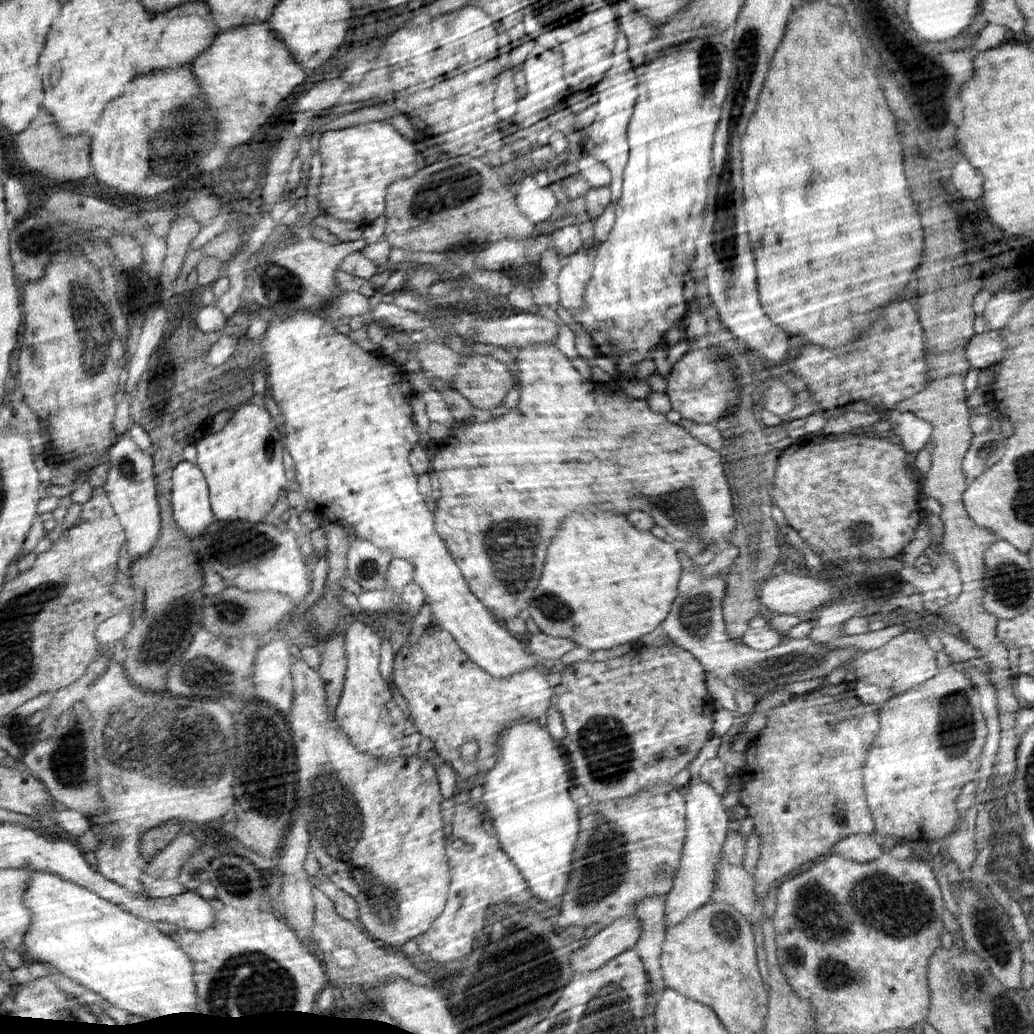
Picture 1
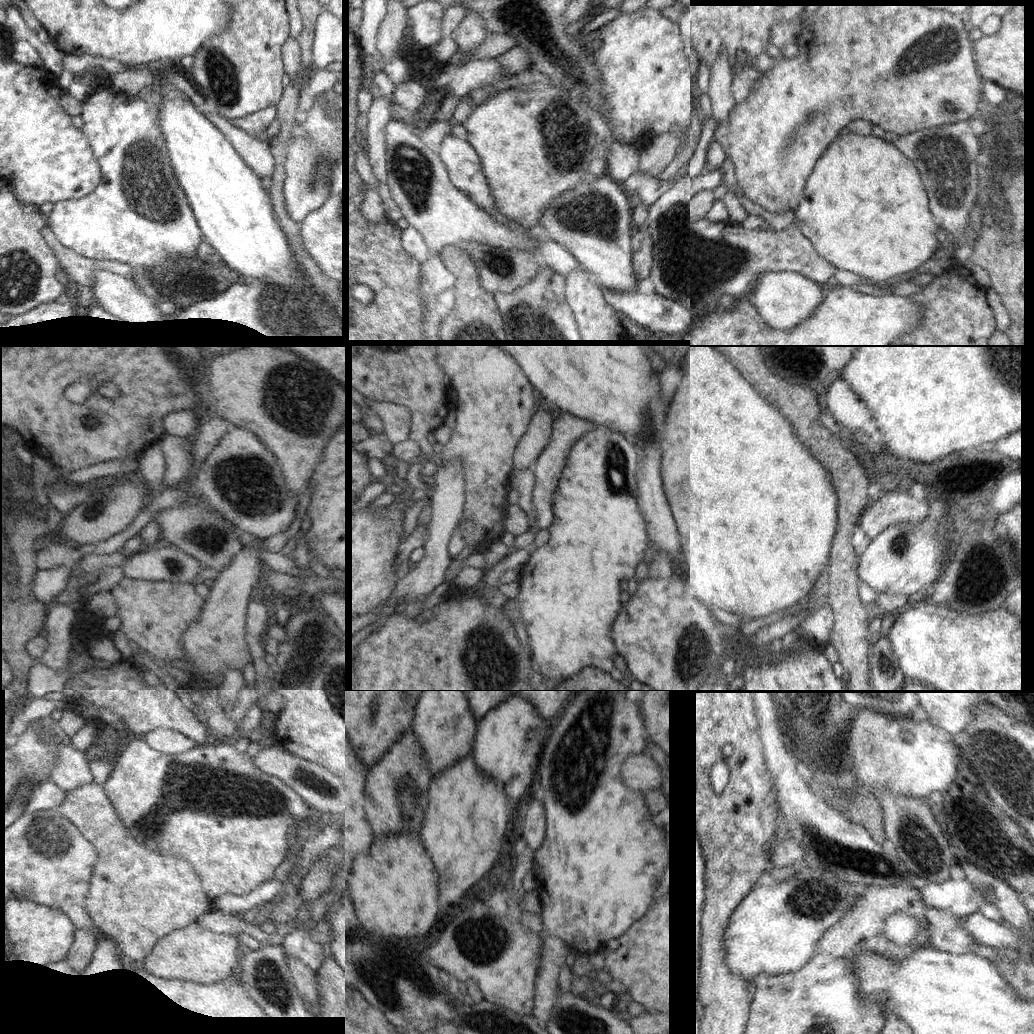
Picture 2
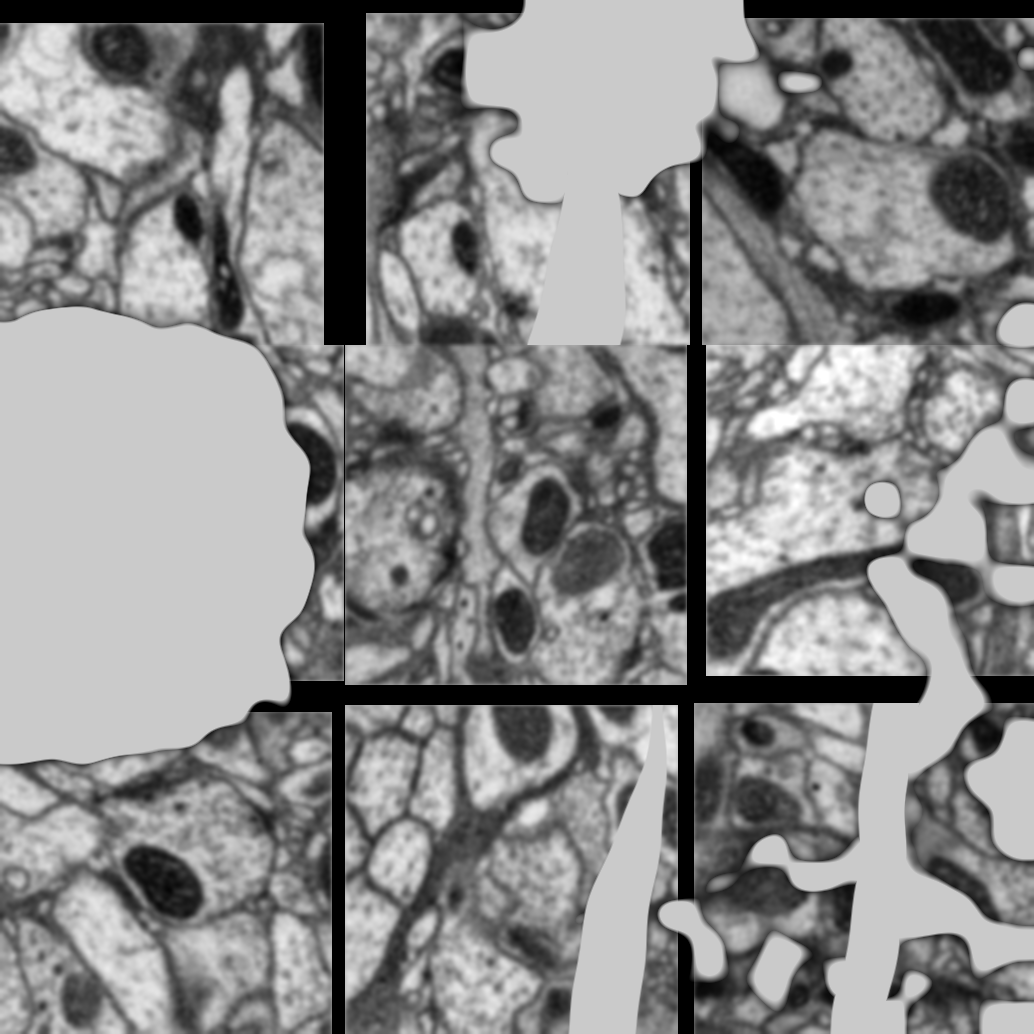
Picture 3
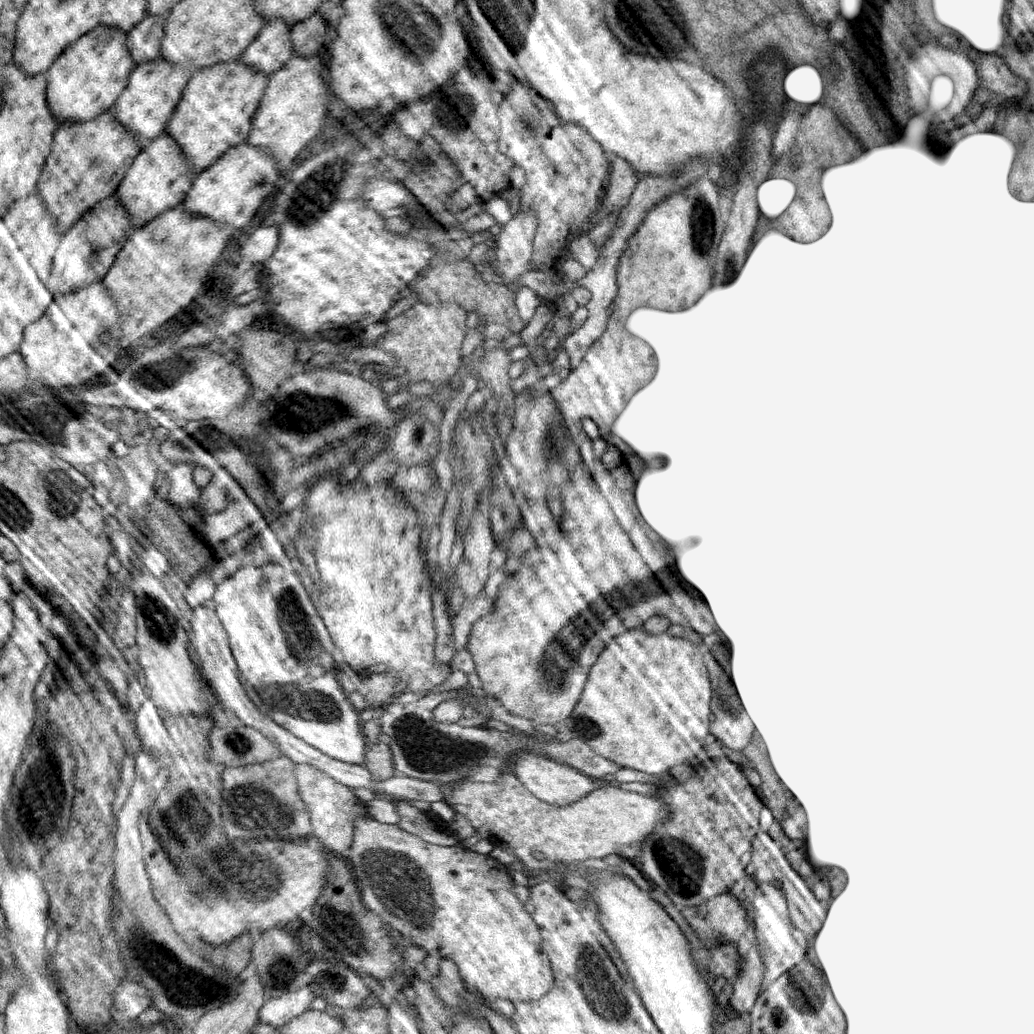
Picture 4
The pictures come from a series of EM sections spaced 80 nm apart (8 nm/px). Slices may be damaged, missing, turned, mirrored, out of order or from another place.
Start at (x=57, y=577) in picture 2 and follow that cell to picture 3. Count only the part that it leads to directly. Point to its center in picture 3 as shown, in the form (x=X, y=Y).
(x=304, y=751)

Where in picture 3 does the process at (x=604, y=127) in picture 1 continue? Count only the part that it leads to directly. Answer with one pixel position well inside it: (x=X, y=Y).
(x=101, y=237)

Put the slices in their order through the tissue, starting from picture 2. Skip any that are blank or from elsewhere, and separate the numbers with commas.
2, 4, 3, 1

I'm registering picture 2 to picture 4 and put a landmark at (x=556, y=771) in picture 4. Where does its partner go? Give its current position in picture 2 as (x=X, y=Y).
(x=781, y=279)

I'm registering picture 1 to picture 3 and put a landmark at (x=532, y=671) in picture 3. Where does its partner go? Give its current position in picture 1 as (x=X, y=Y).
(x=1022, y=633)

